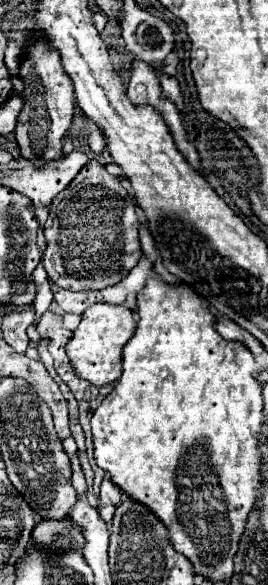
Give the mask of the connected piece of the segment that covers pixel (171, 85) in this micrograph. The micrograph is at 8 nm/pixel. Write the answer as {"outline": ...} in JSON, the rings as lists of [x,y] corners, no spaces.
{"outline":[[[158,74],[158,78],[160,78],[160,84],[162,84],[162,88],[164,88],[164,96],[170,98],[178,108],[182,108],[184,98],[182,98],[182,94],[180,94],[178,80],[176,80],[174,76],[164,76],[164,74]]]}

